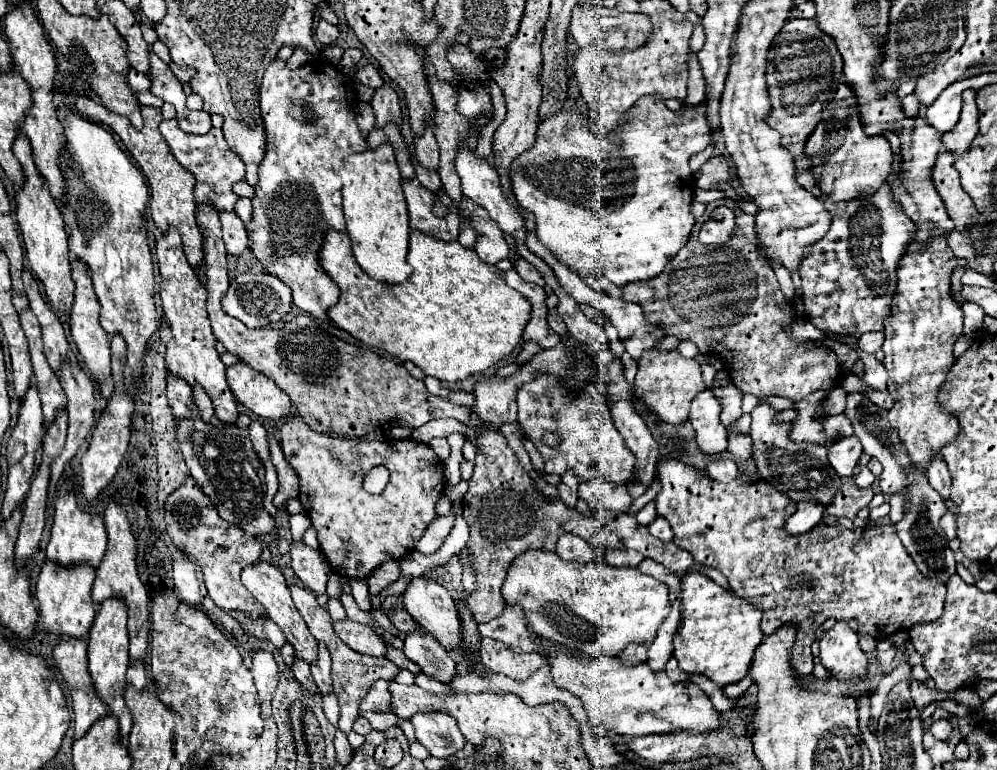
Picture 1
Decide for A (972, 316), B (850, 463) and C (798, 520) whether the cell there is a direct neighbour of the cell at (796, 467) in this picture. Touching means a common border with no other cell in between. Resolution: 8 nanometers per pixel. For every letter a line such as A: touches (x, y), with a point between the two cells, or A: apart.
A: apart
B: touches (830, 464)
C: touches (813, 501)

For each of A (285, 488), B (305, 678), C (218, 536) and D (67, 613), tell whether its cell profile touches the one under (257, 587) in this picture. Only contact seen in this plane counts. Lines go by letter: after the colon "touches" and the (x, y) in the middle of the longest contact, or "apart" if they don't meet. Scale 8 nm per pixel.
A: apart
B: touches (303, 660)
C: touches (250, 592)
D: apart

